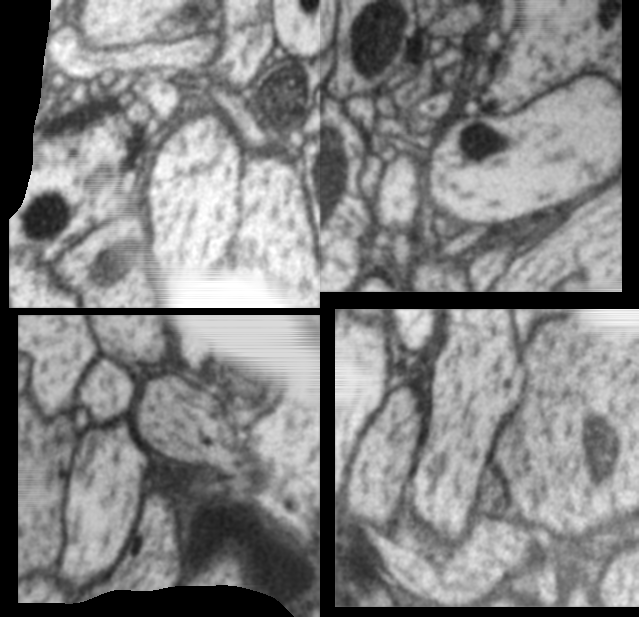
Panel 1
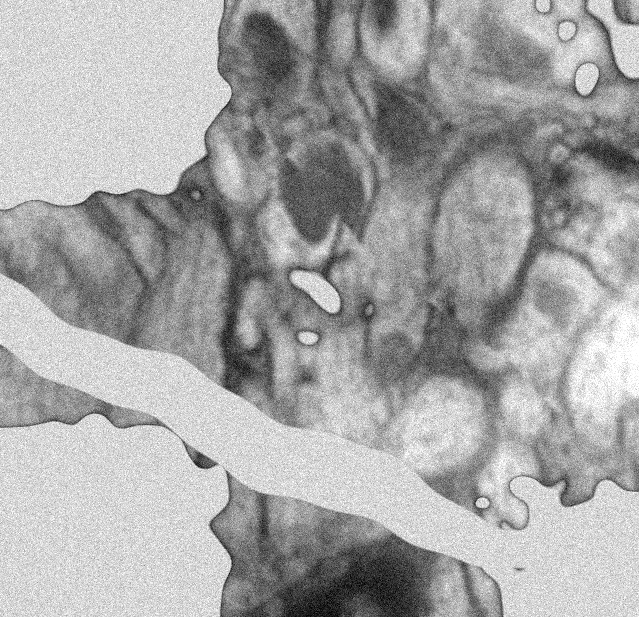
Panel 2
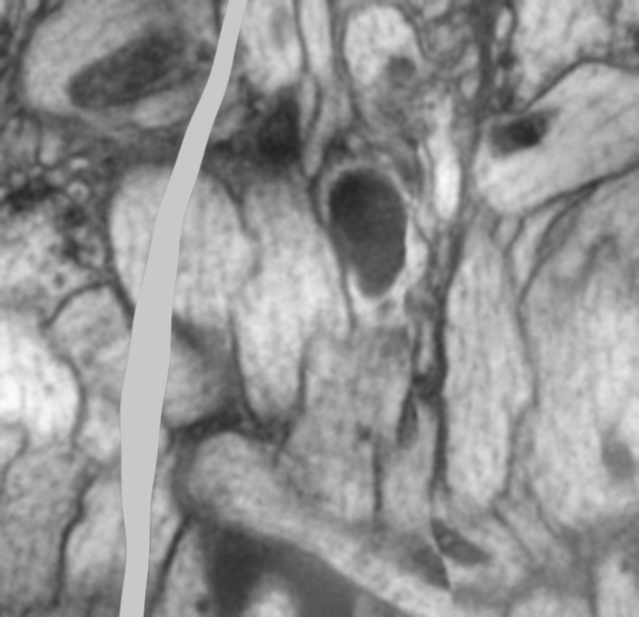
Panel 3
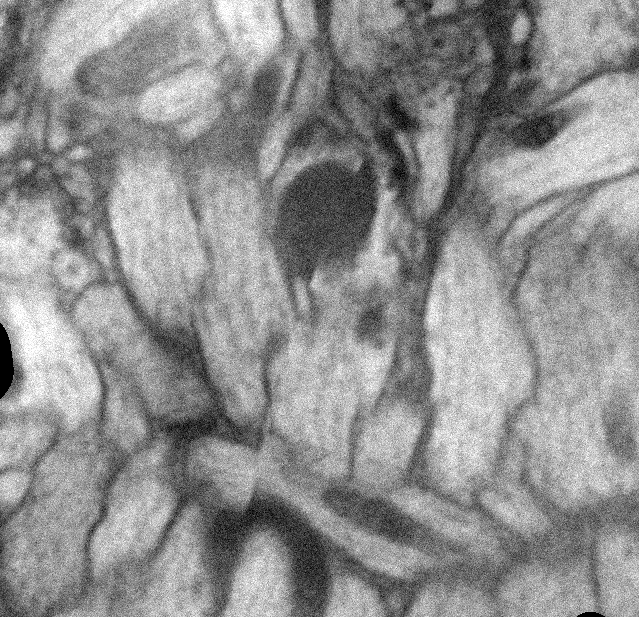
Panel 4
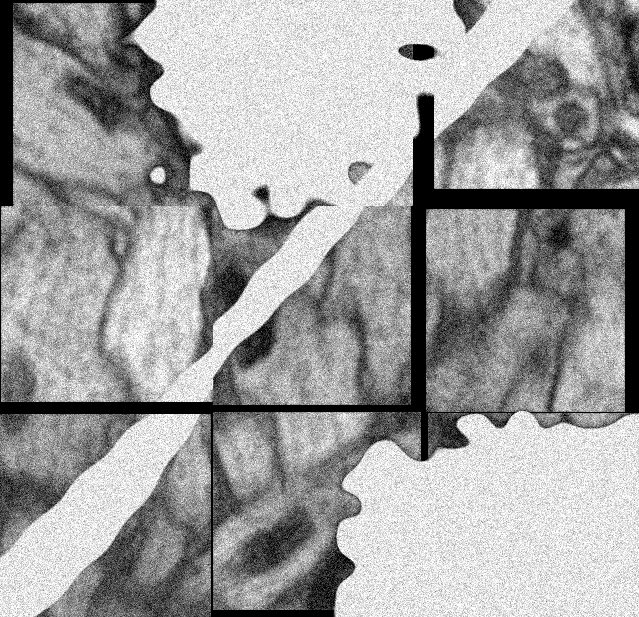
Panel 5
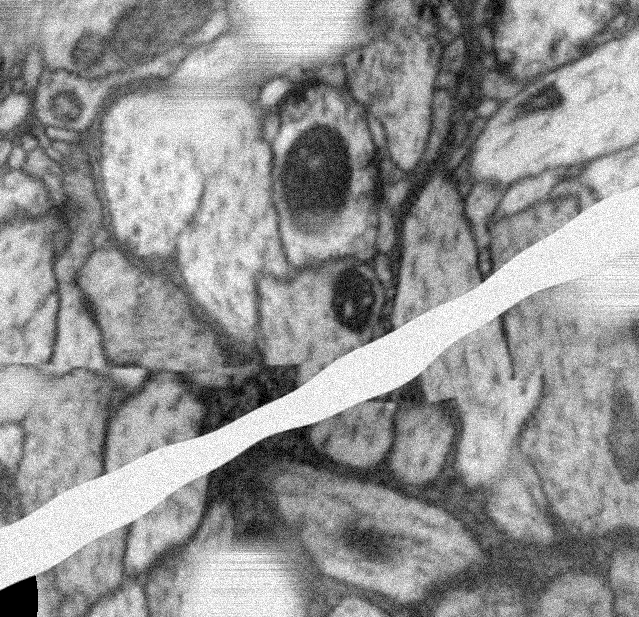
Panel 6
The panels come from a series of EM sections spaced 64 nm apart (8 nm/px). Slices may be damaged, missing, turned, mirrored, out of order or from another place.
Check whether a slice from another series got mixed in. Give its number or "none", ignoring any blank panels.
none

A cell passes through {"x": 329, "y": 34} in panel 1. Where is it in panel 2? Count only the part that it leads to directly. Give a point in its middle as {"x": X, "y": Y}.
{"x": 341, "y": 45}

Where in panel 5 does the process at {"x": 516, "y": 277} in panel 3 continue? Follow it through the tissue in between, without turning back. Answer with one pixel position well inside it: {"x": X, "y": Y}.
{"x": 94, "y": 205}

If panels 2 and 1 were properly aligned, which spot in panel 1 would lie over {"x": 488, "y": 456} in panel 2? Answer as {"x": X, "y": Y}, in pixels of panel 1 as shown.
{"x": 140, "y": 435}

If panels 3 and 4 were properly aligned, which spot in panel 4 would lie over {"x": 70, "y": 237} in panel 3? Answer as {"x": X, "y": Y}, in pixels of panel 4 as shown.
{"x": 77, "y": 226}

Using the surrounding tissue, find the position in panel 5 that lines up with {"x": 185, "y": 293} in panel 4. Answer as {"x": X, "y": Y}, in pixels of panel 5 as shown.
{"x": 445, "y": 288}

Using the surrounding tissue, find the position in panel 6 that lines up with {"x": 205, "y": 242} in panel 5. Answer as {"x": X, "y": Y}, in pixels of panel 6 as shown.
{"x": 403, "y": 283}

